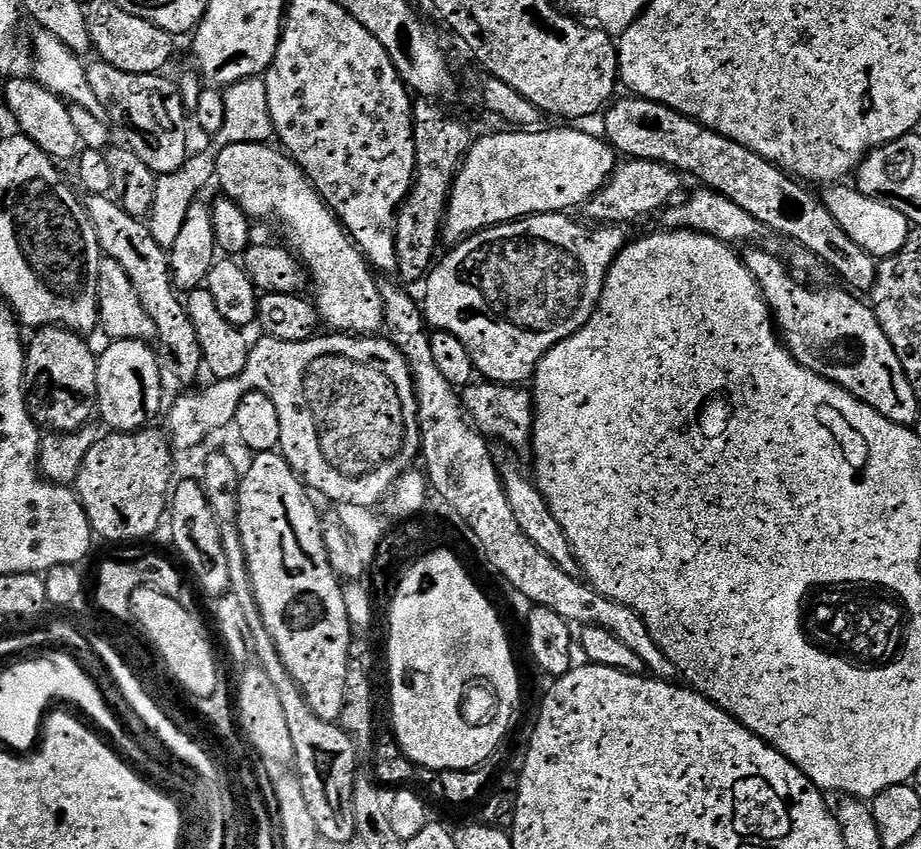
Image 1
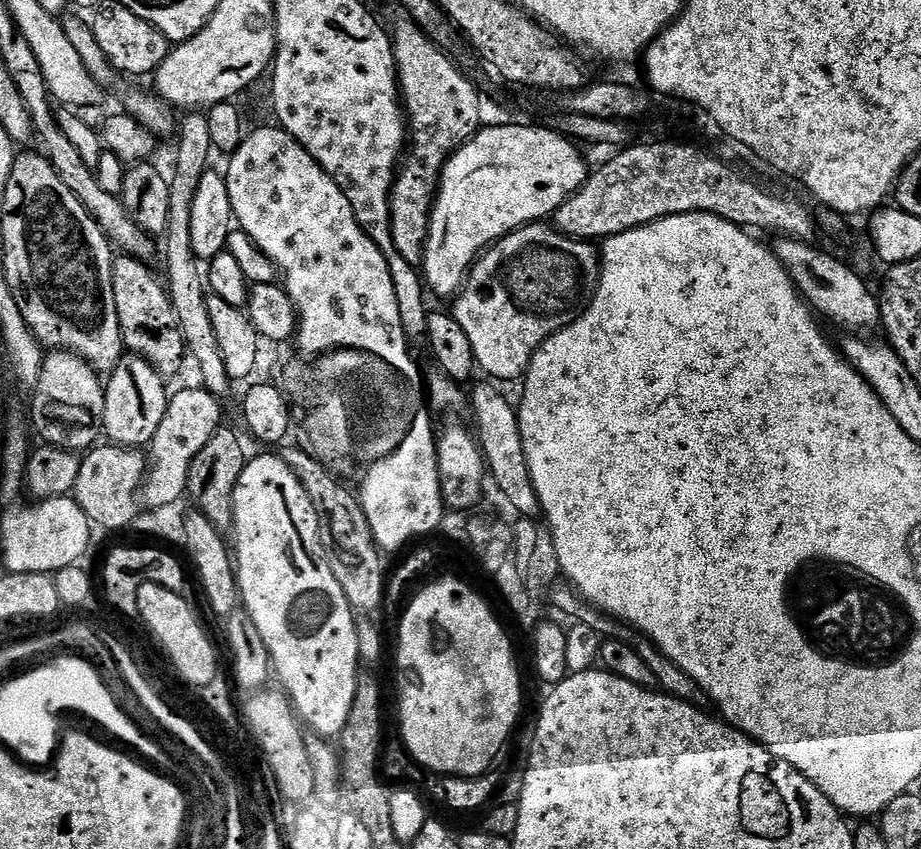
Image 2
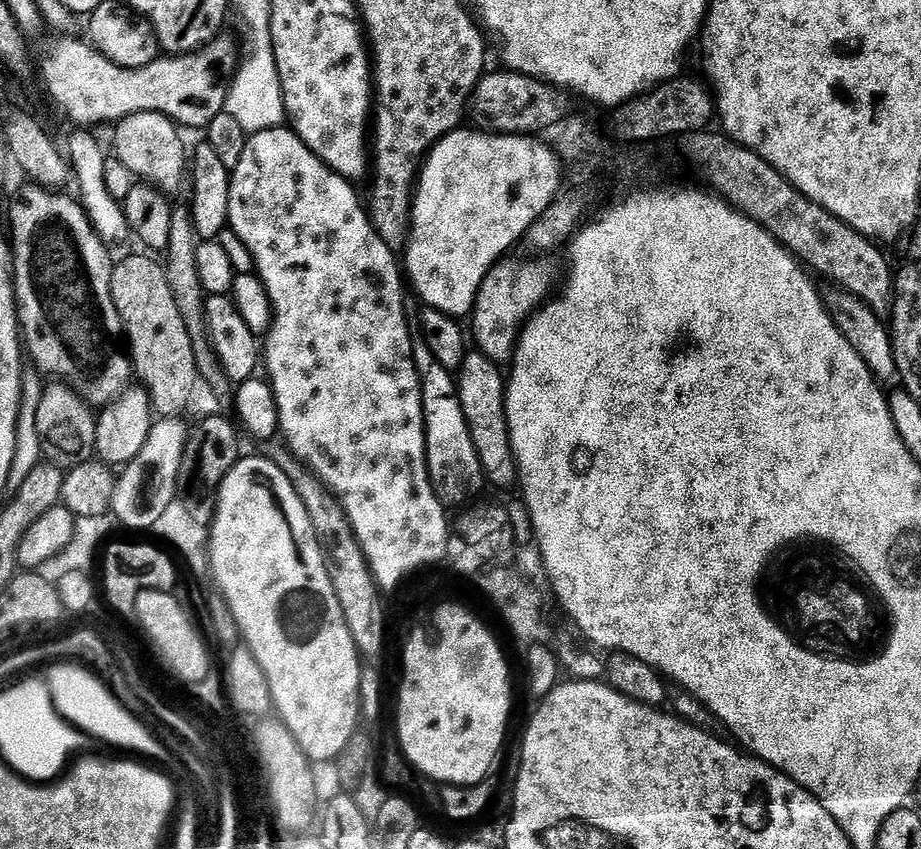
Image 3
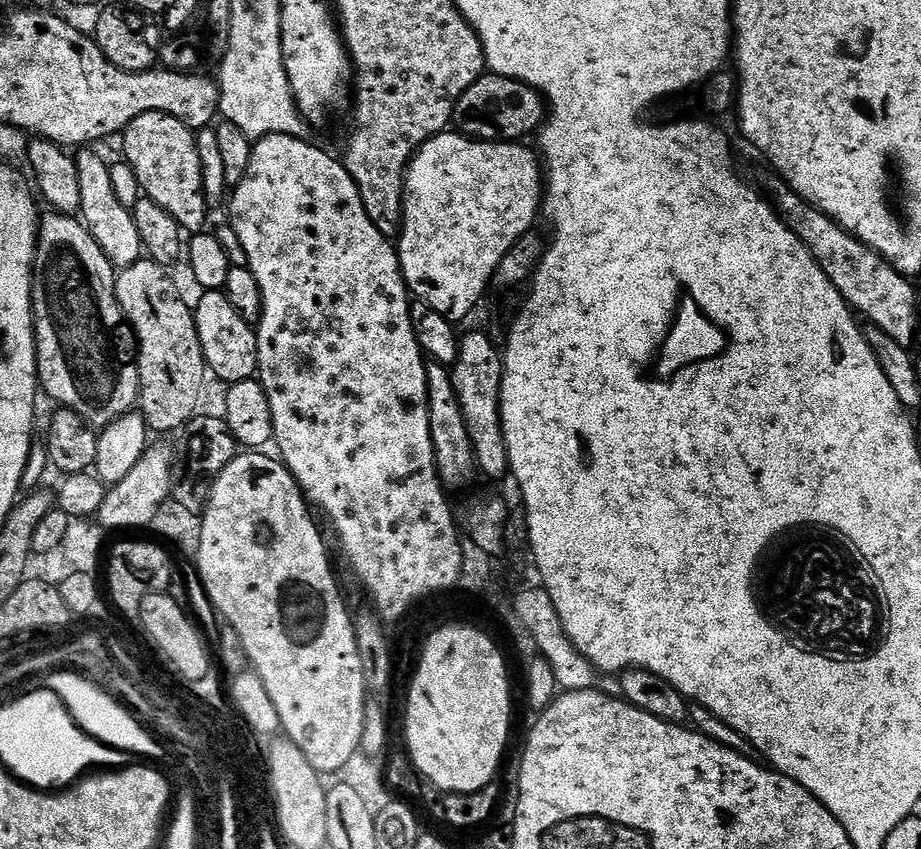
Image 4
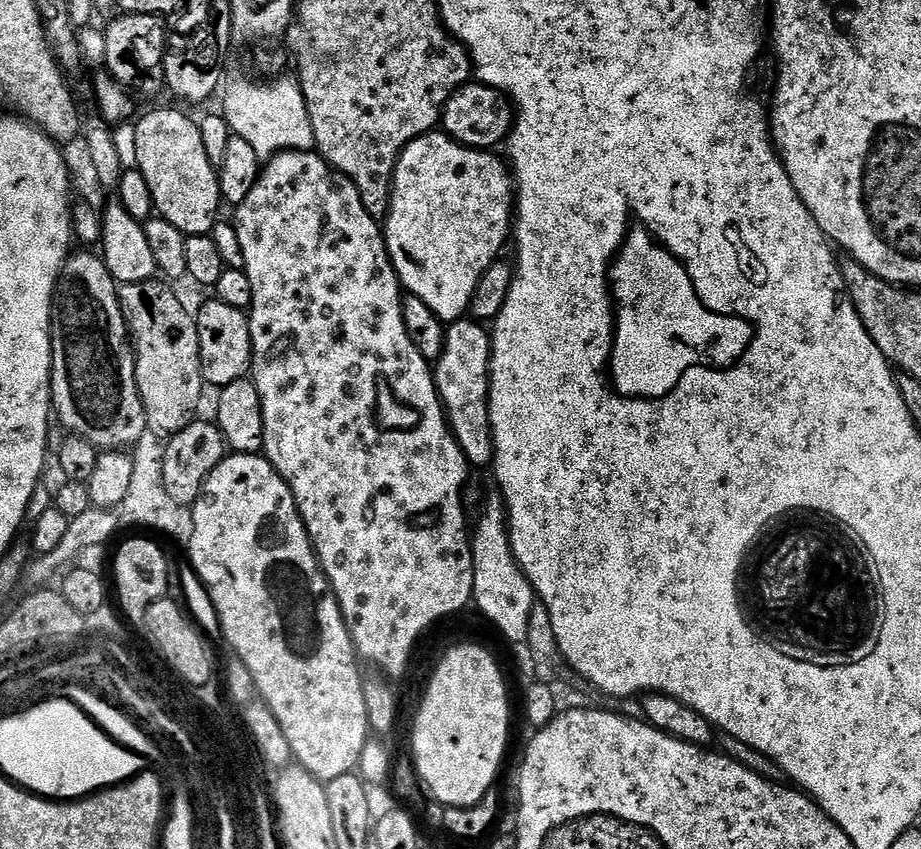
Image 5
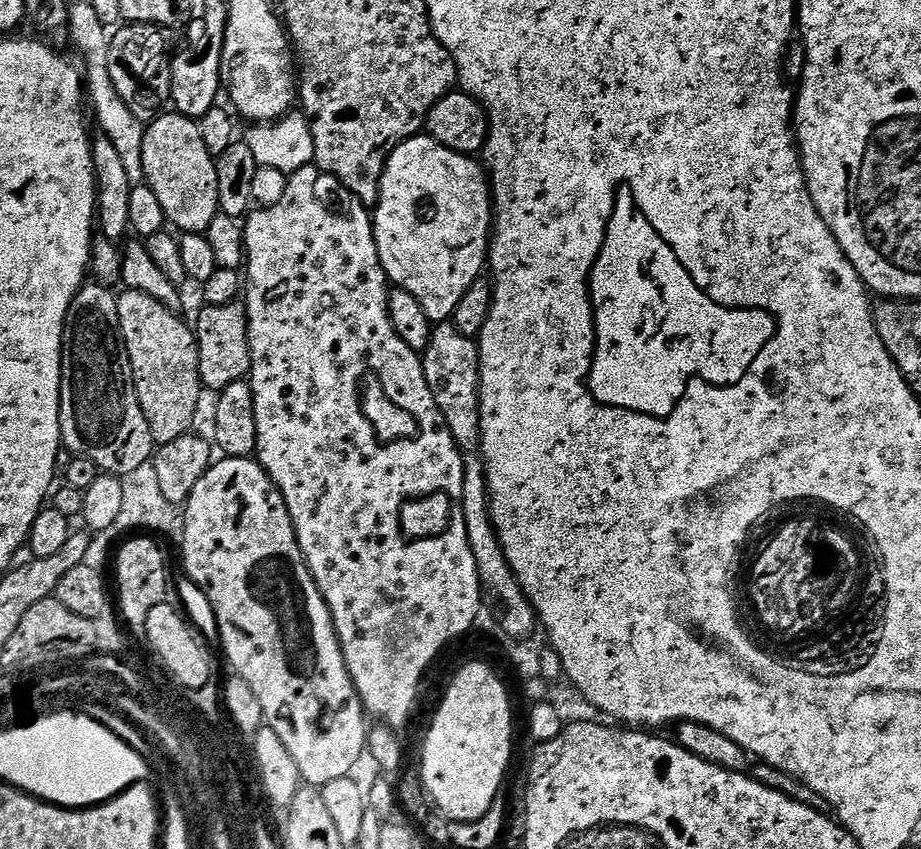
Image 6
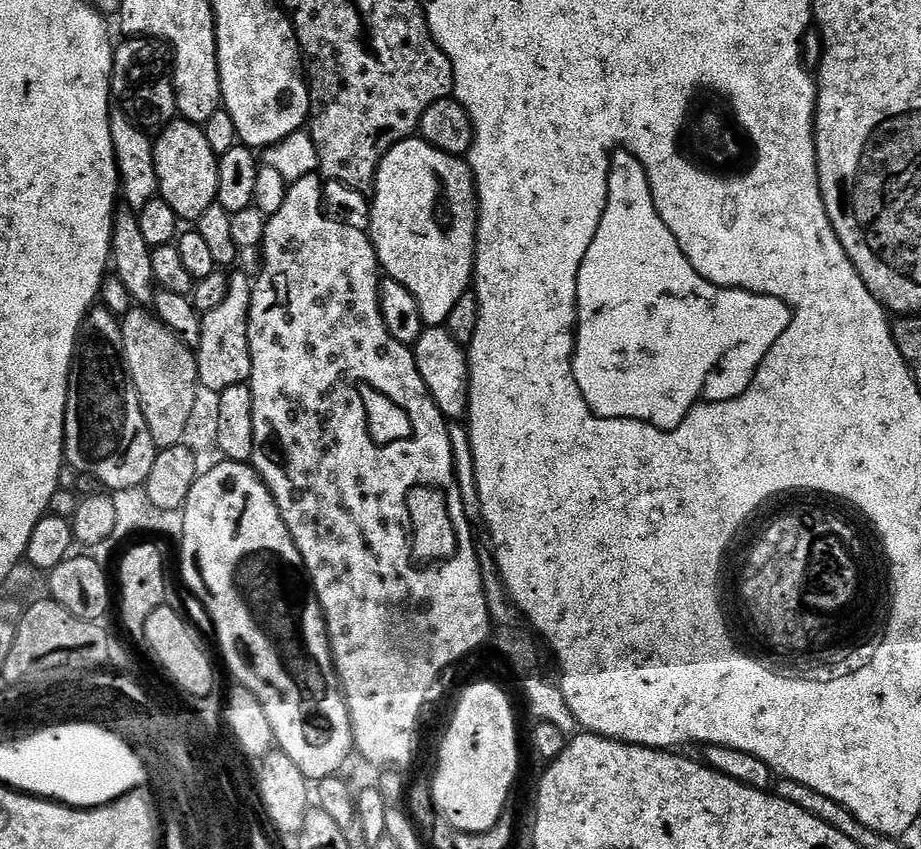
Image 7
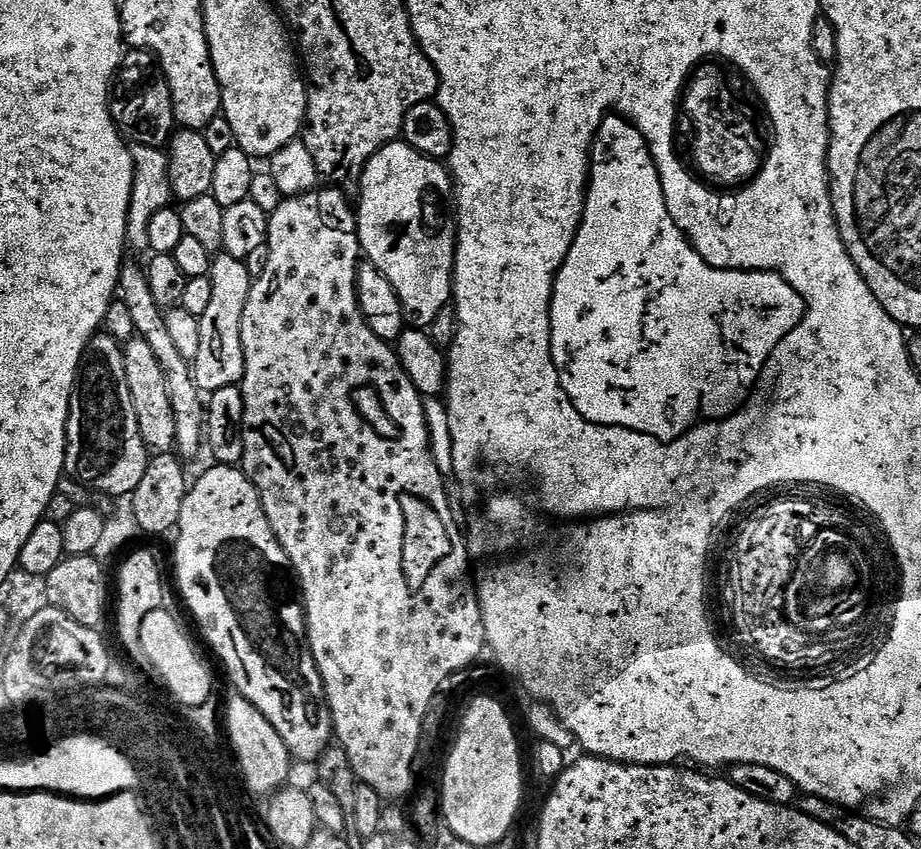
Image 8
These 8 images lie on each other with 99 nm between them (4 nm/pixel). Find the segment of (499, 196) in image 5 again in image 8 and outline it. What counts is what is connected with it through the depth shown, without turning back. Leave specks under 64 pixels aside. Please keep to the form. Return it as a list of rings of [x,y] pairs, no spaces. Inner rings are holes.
[[[393,142],[369,160],[363,184],[364,193],[358,200],[363,255],[394,286],[409,313],[417,312],[424,324],[438,319],[440,311],[454,300],[454,264],[451,259],[427,260],[424,256],[436,248],[432,236],[440,236],[448,228],[444,199],[454,192],[449,169],[405,142]]]

